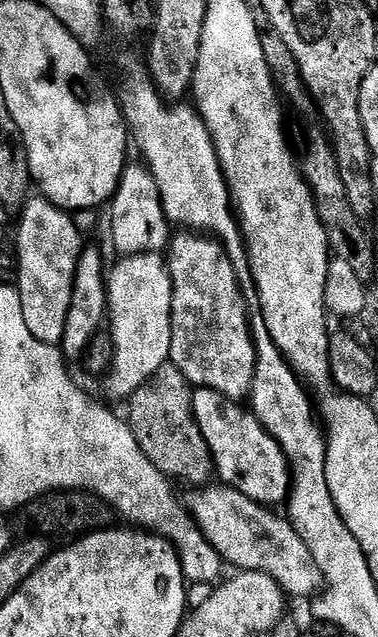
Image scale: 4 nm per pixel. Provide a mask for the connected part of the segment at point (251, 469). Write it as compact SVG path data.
M194 388L194 420L200 426L200 434L204 434L204 442L208 442L217 479L222 479L219 481L225 487L234 488L244 498L270 508L289 499L292 483L289 461L249 407L229 400L216 390Z

